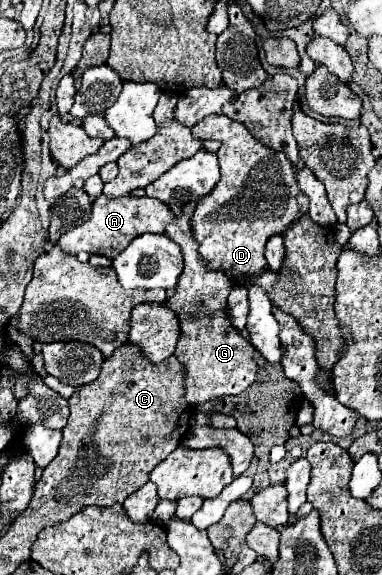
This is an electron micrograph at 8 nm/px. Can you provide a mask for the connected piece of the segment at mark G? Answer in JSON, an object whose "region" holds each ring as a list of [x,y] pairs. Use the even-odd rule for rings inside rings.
{"region":[[[184,211],[176,213],[164,233],[176,241],[184,253],[184,273],[180,275],[176,293],[166,305],[178,315],[182,325],[182,337],[174,355],[186,367],[186,401],[190,405],[202,405],[224,395],[238,395],[254,383],[258,367],[252,361],[254,347],[228,323],[224,315],[226,299],[232,289],[230,279],[222,271],[208,271],[204,263],[200,263],[200,255],[190,233],[190,217],[184,215]]]}

